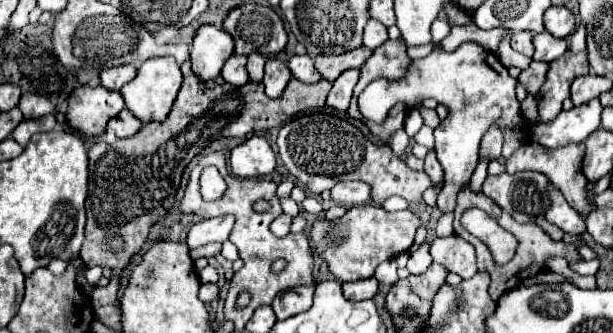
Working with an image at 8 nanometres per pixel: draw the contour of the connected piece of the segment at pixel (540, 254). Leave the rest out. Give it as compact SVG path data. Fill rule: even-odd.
M466 188L466 190L462 190L462 192L458 194L458 204L456 204L456 210L454 210L454 230L456 230L456 234L458 234L460 238L468 240L468 242L476 248L478 270L484 270L484 272L490 274L490 290L488 290L488 292L490 292L490 298L492 298L494 302L496 302L504 292L508 292L508 290L520 286L522 280L532 278L534 274L538 274L540 270L544 270L548 256L564 256L568 262L578 262L578 260L580 260L574 244L566 244L566 242L562 242L562 240L554 242L538 224L534 224L534 226L522 226L522 224L518 224L518 222L512 220L510 214L506 214L498 204L490 202L490 198L486 198L484 194L476 194L476 192L472 192L470 188ZM468 208L480 208L480 210L484 210L484 212L490 214L502 228L506 228L508 232L512 232L512 234L516 236L516 240L518 240L518 250L516 250L514 258L512 258L508 264L498 266L498 264L494 262L494 258L492 258L488 246L486 246L484 242L480 242L478 238L474 238L470 232L466 232L466 230L460 226L460 216L462 216L462 212L468 210Z

